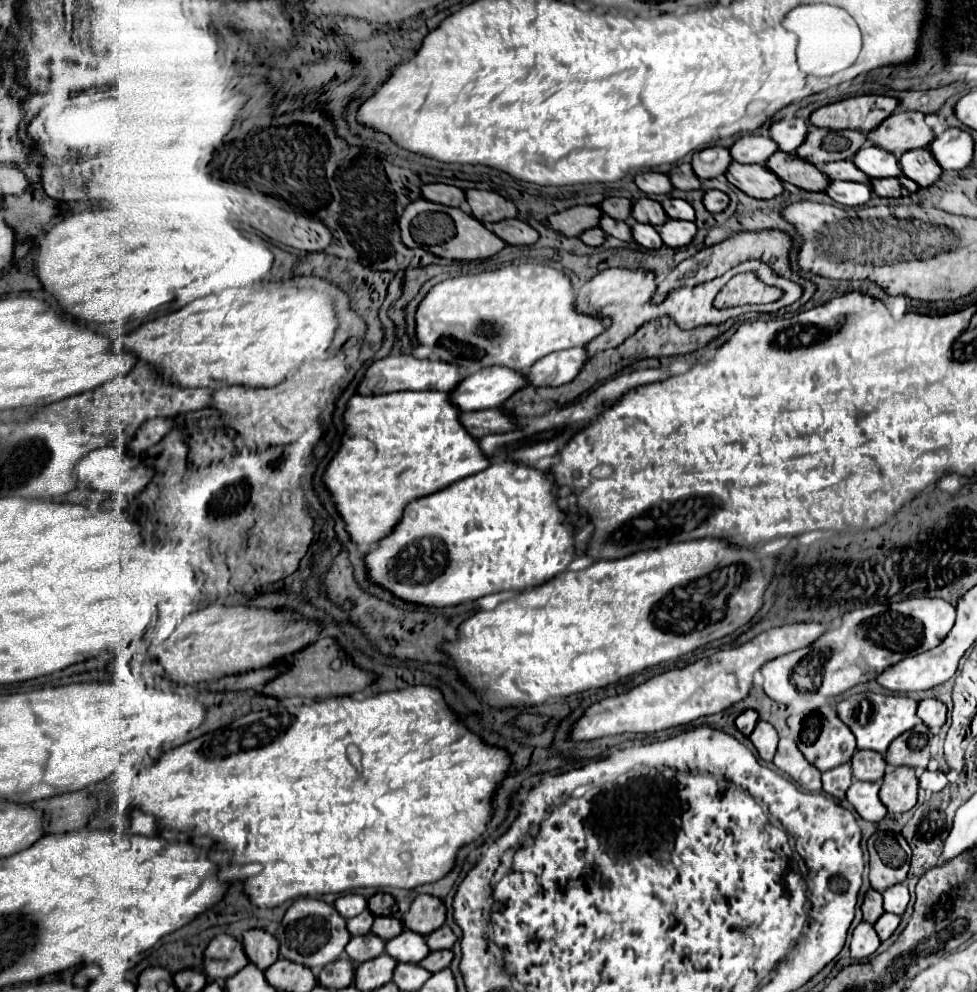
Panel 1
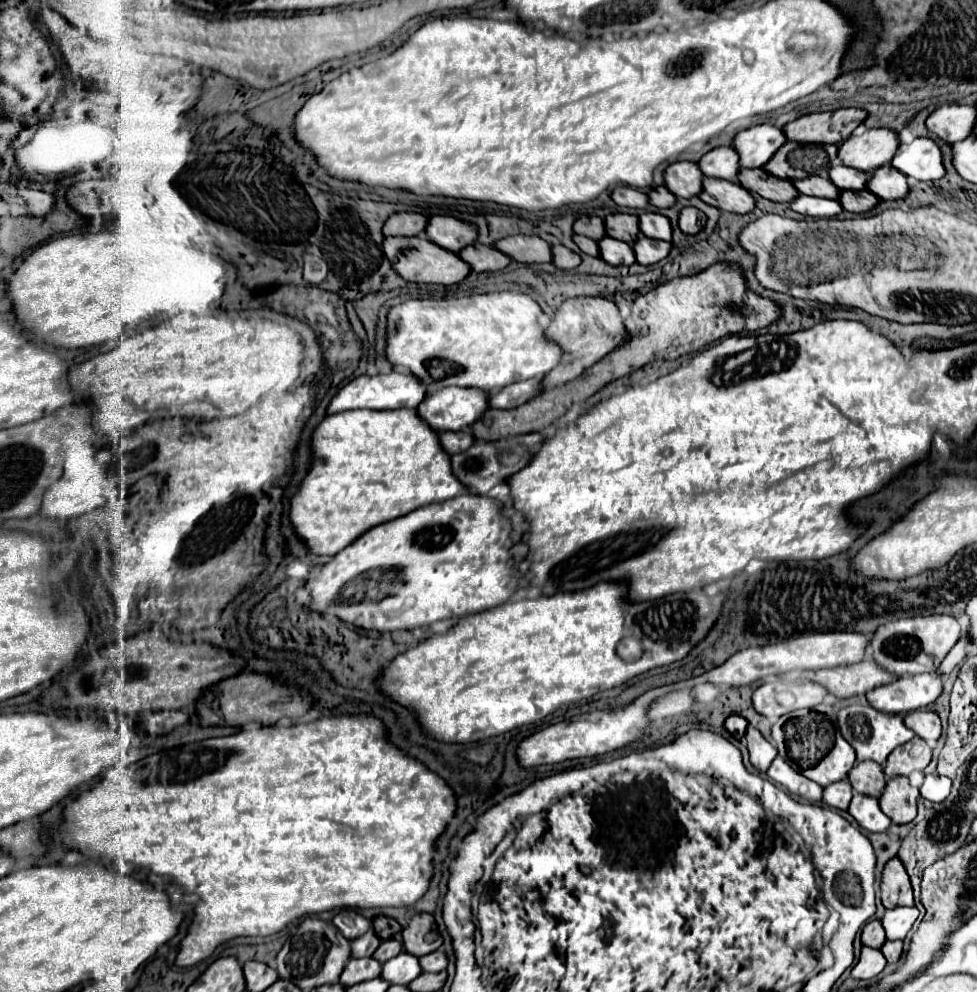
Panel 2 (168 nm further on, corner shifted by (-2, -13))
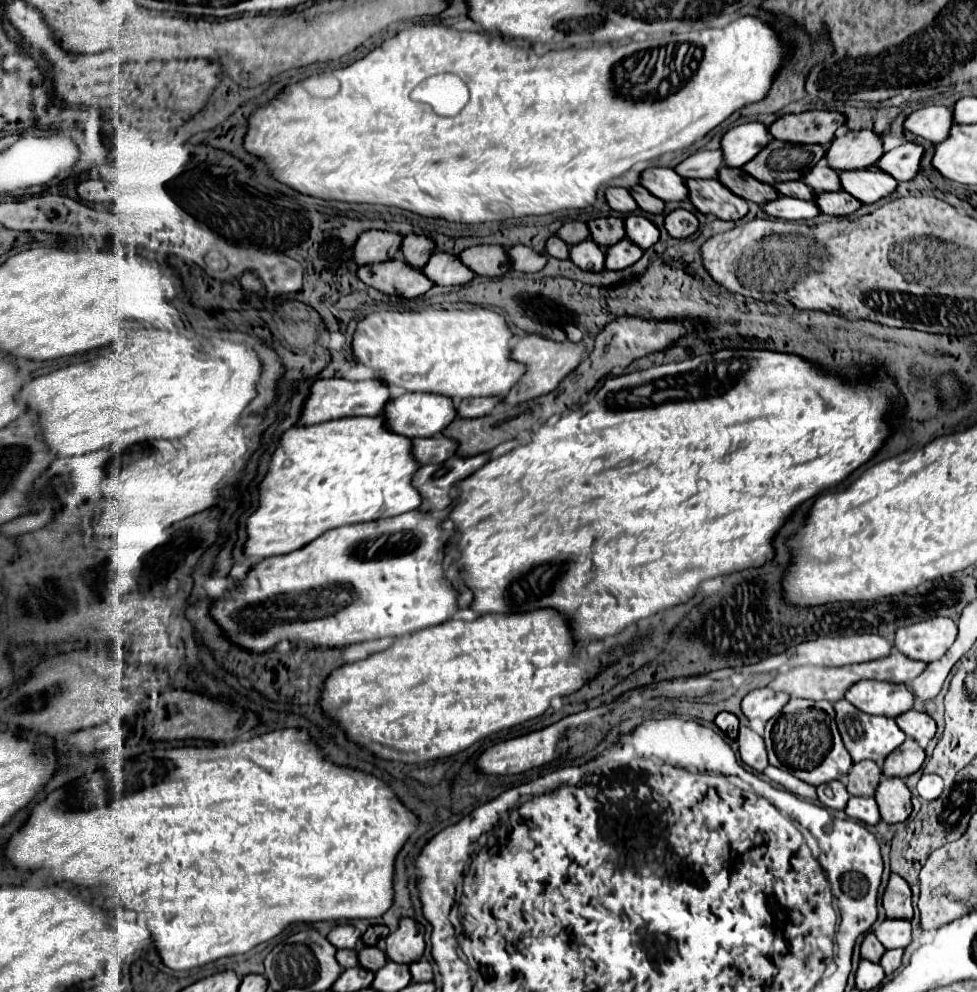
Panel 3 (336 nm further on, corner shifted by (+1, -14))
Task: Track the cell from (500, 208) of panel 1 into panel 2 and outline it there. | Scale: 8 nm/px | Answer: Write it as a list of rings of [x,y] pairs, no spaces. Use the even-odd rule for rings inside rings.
[[[435,215],[429,219],[427,233],[437,245],[443,245],[451,251],[461,251],[477,241],[479,227],[471,221],[463,221],[451,215]]]

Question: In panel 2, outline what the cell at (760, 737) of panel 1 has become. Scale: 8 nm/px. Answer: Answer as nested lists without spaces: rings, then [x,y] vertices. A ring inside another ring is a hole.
[[[747,727],[747,749],[749,749],[749,761],[751,765],[759,771],[759,773],[765,773],[771,765],[771,761],[775,759],[777,755],[777,749],[759,733],[759,729],[755,727]]]

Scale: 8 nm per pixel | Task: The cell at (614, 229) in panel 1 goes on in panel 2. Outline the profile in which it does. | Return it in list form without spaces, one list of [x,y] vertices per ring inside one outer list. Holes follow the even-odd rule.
[[[575,235],[573,239],[575,239],[575,243],[579,245],[581,253],[599,255],[599,241],[595,241],[595,239],[591,239],[591,237],[585,237],[585,235]]]

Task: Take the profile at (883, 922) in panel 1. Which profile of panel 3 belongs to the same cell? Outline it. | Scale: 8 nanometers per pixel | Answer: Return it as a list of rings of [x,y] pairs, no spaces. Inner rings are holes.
[[[886,950],[886,952],[884,952],[884,956],[882,956],[882,960],[880,960],[880,966],[884,968],[886,976],[892,976],[892,974],[900,968],[900,964],[902,964],[902,954],[904,954],[904,950]]]

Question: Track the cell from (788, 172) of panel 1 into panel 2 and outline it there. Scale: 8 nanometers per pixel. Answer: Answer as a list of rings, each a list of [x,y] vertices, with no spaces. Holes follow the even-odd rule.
[[[741,169],[739,183],[751,193],[771,201],[793,201],[799,197],[799,191],[791,181],[773,177],[765,169]]]

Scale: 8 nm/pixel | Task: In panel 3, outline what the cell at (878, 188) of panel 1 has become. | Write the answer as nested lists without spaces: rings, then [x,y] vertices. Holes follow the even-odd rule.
[[[844,190],[820,192],[814,196],[814,202],[822,214],[830,214],[830,216],[848,216],[860,208],[860,202]]]

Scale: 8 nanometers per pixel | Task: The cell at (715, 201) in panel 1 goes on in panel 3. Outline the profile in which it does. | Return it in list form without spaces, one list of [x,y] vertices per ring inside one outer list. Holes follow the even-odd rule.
[[[676,209],[664,220],[664,226],[672,238],[684,239],[692,236],[699,228],[699,222],[692,212],[685,209]]]

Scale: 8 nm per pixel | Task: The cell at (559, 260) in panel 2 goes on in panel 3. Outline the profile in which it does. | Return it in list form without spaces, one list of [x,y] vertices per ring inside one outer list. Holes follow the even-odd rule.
[[[512,246],[506,250],[506,254],[510,260],[510,268],[516,272],[524,272],[524,270],[540,272],[546,264],[546,256],[538,254],[536,250],[532,250],[528,246]]]

